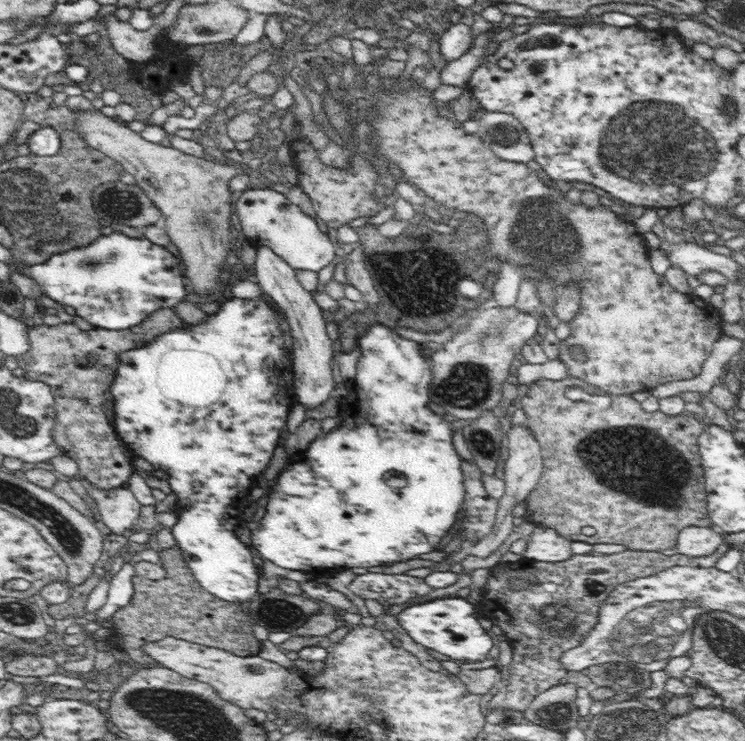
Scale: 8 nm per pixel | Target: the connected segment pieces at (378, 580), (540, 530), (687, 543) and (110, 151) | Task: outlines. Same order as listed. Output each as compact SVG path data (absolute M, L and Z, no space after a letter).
M367 572L357 575L349 584L354 594L365 600L376 600L382 606L404 604L412 598L426 596L435 588L426 584L424 578L402 574Z
M537 526L527 541L527 547L522 553L526 559L556 563L568 560L573 555L571 541L560 536L554 529Z
M688 525L677 536L675 548L688 557L709 557L724 542L724 534L715 526Z
M98 109L74 111L76 116L75 128L82 136L82 140L89 146L89 151L103 153L105 156L118 161L124 170L132 174L136 179L136 185L144 190L151 202L162 212L166 233L177 247L178 256L186 266L185 282L188 290L195 290L198 294L212 294L218 288L221 272L227 272L224 268L226 258L231 252L230 245L233 238L230 237L231 216L234 213L232 192L229 181L233 176L245 174L245 171L229 164L216 163L205 158L173 148L152 143L140 137L140 133L132 131L127 126L120 125L114 118L104 115Z

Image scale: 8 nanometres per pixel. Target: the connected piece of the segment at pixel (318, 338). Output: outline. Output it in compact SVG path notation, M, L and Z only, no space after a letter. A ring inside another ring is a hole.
M258 247L254 277L261 290L268 294L284 313L290 326L294 340L292 344L293 385L298 402L305 408L316 408L324 404L330 398L336 382L332 378L332 366L330 365L333 358L332 341L326 331L322 308L318 307L316 301L312 299L310 291L299 283L295 270L268 247Z

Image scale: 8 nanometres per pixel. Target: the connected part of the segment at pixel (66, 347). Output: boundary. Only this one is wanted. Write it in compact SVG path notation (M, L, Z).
M160 309L154 311L148 320L144 320L140 326L134 326L126 330L105 330L104 328L92 328L88 332L80 330L76 324L58 324L58 326L34 326L28 327L28 352L17 356L15 360L18 366L24 370L23 378L29 381L44 381L52 389L55 396L55 409L57 410L56 424L51 428L51 442L62 450L62 454L74 459L80 469L79 478L85 478L96 488L108 490L122 487L128 482L128 478L137 469L133 466L134 455L129 450L116 428L113 427L113 398L109 394L109 386L115 377L118 364L118 356L122 351L144 346L156 341L156 336L168 334L174 328L186 328L185 324L172 309Z

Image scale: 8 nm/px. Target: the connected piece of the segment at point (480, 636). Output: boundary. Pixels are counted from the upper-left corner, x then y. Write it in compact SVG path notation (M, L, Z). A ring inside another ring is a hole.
M462 597L442 598L410 604L395 616L410 638L426 648L450 656L452 660L466 660L468 663L485 661L494 650L491 629L480 625L475 604Z

